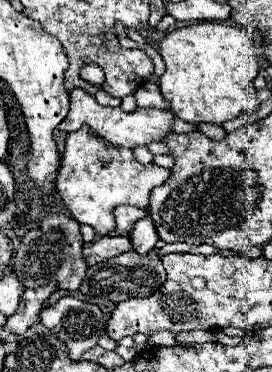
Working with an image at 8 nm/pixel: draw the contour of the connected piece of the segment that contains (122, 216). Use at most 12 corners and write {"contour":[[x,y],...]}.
{"contour":[[117,206],[117,234],[129,236],[135,222],[147,210],[135,206]]}

